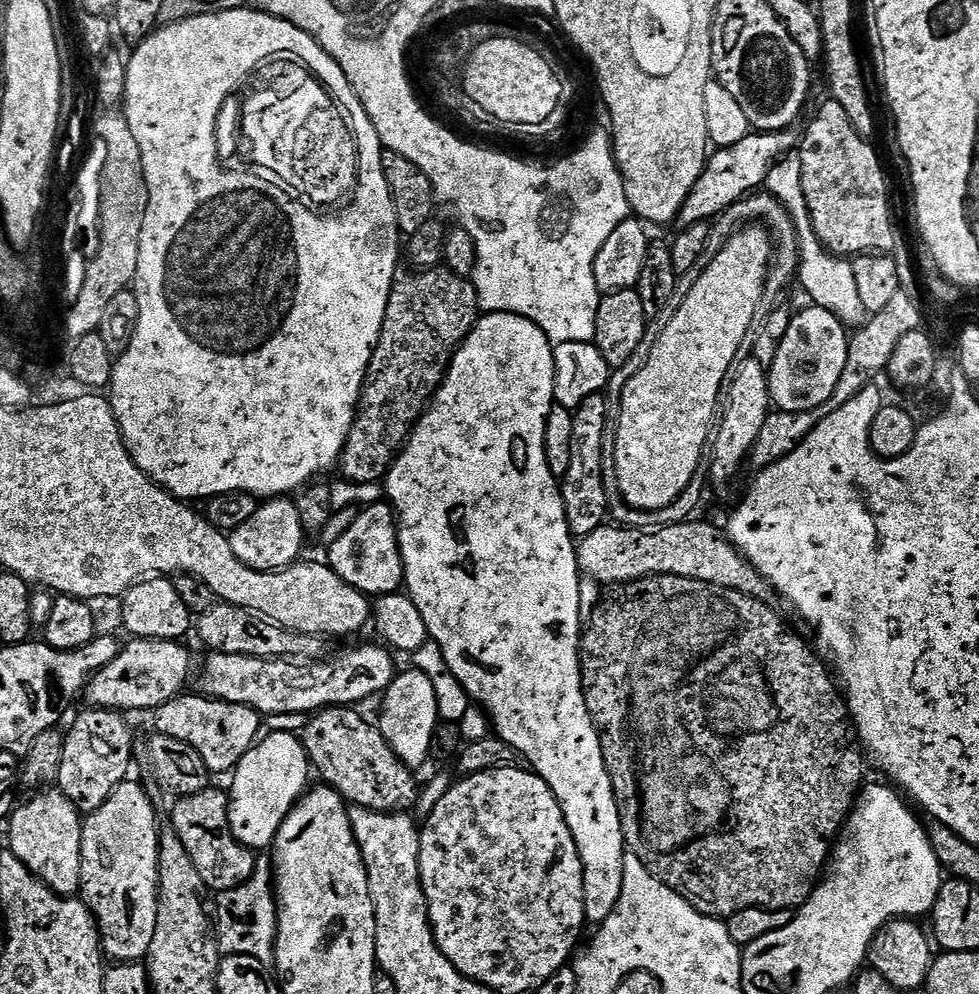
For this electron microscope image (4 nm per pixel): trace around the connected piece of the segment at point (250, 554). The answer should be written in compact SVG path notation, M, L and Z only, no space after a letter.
M272 498L261 503L257 507L256 513L243 526L235 528L230 533L230 539L234 554L246 566L250 566L259 572L278 572L282 568L291 568L293 564L301 559L300 551L304 548L306 533L295 503L288 498Z

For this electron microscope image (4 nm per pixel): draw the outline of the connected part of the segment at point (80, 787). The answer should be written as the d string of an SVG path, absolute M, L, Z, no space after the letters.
M92 708L84 711L88 712L82 713L73 722L72 729L67 729L62 750L62 766L56 779L58 790L81 814L98 810L98 806L102 806L102 802L110 798L113 790L129 779L128 767L132 764L132 728L124 721L127 719L111 708Z

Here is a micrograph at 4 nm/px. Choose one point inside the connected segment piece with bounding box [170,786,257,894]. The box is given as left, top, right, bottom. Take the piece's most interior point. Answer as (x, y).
(201, 820)

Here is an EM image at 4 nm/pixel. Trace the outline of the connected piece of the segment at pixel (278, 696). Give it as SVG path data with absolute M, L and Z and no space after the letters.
M379 647L352 648L323 662L263 660L257 656L214 652L204 664L199 691L213 700L245 704L265 717L296 716L299 712L315 714L333 706L360 706L363 700L387 692L398 675L393 653L387 647Z

